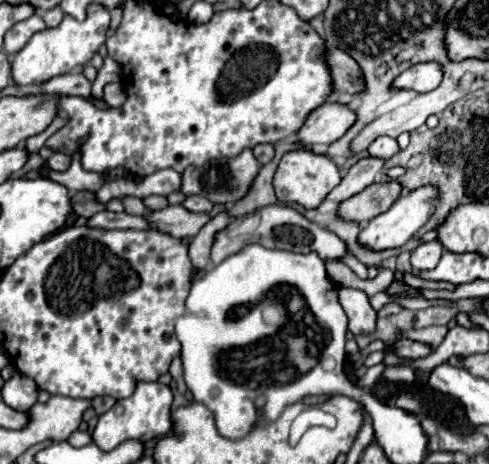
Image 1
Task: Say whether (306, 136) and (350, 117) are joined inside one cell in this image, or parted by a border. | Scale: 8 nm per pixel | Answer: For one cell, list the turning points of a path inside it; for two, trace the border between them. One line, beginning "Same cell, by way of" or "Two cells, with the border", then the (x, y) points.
Same cell, by way of (328, 129)

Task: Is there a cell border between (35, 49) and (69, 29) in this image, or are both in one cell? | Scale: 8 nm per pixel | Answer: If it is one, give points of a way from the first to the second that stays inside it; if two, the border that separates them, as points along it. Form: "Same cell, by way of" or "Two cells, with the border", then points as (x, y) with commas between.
Same cell, by way of (37, 47)

